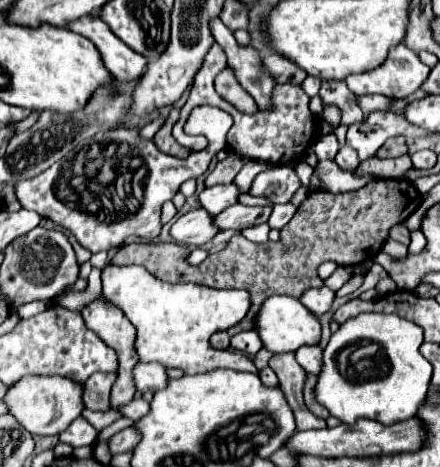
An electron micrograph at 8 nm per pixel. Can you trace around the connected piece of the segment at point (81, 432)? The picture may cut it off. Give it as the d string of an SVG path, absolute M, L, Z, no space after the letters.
M78 417L62 435L60 435L60 441L62 443L68 443L72 447L84 447L84 445L90 445L94 439L96 439L98 431L84 419L84 417Z

